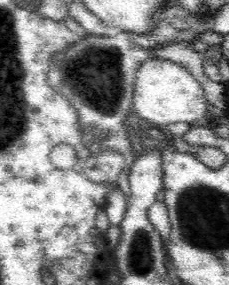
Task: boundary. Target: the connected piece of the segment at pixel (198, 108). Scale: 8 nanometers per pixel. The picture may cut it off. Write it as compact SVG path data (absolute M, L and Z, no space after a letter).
M161 58L147 59L140 65L134 83L132 109L154 127L163 129L171 123L194 123L205 115L207 104L202 83L182 65Z

